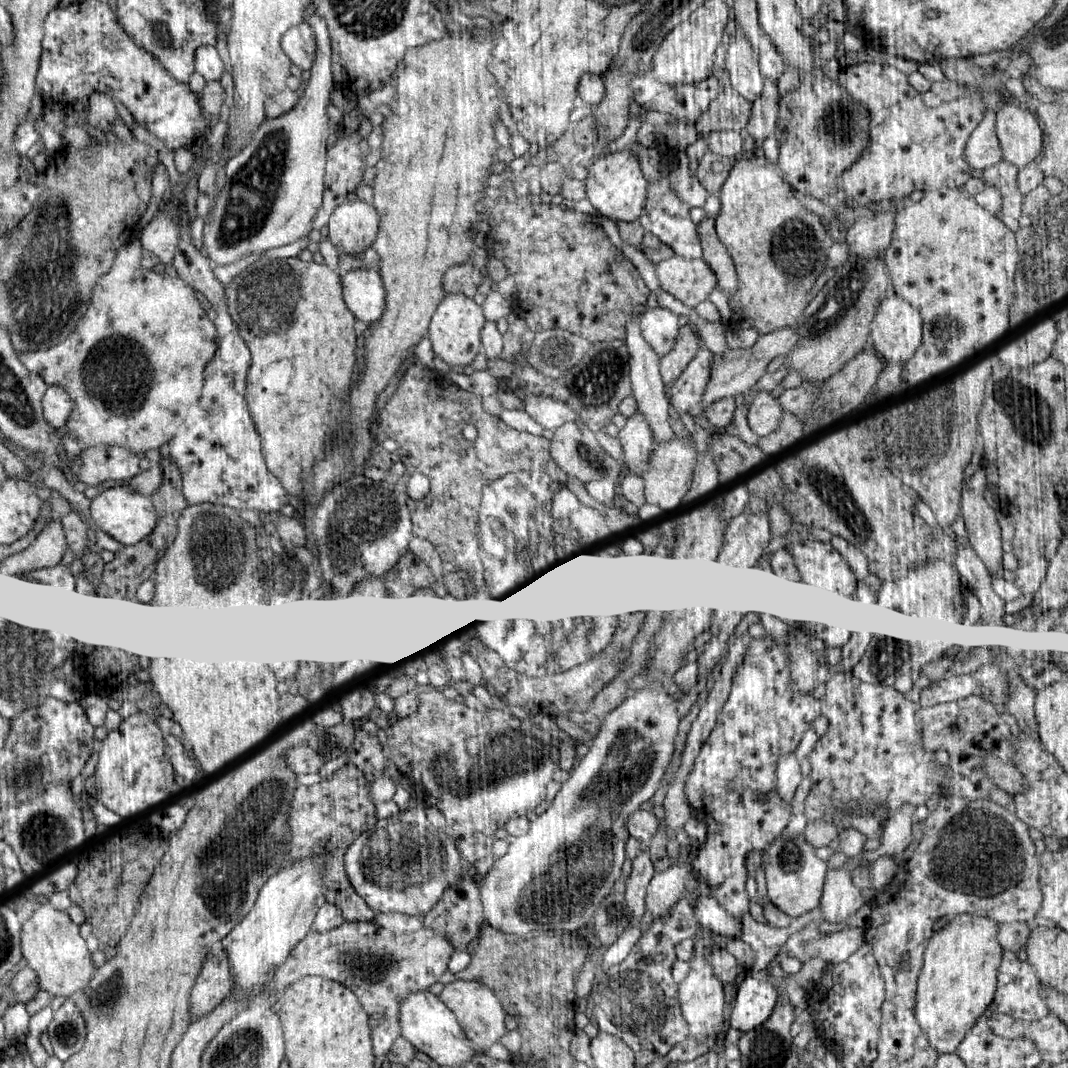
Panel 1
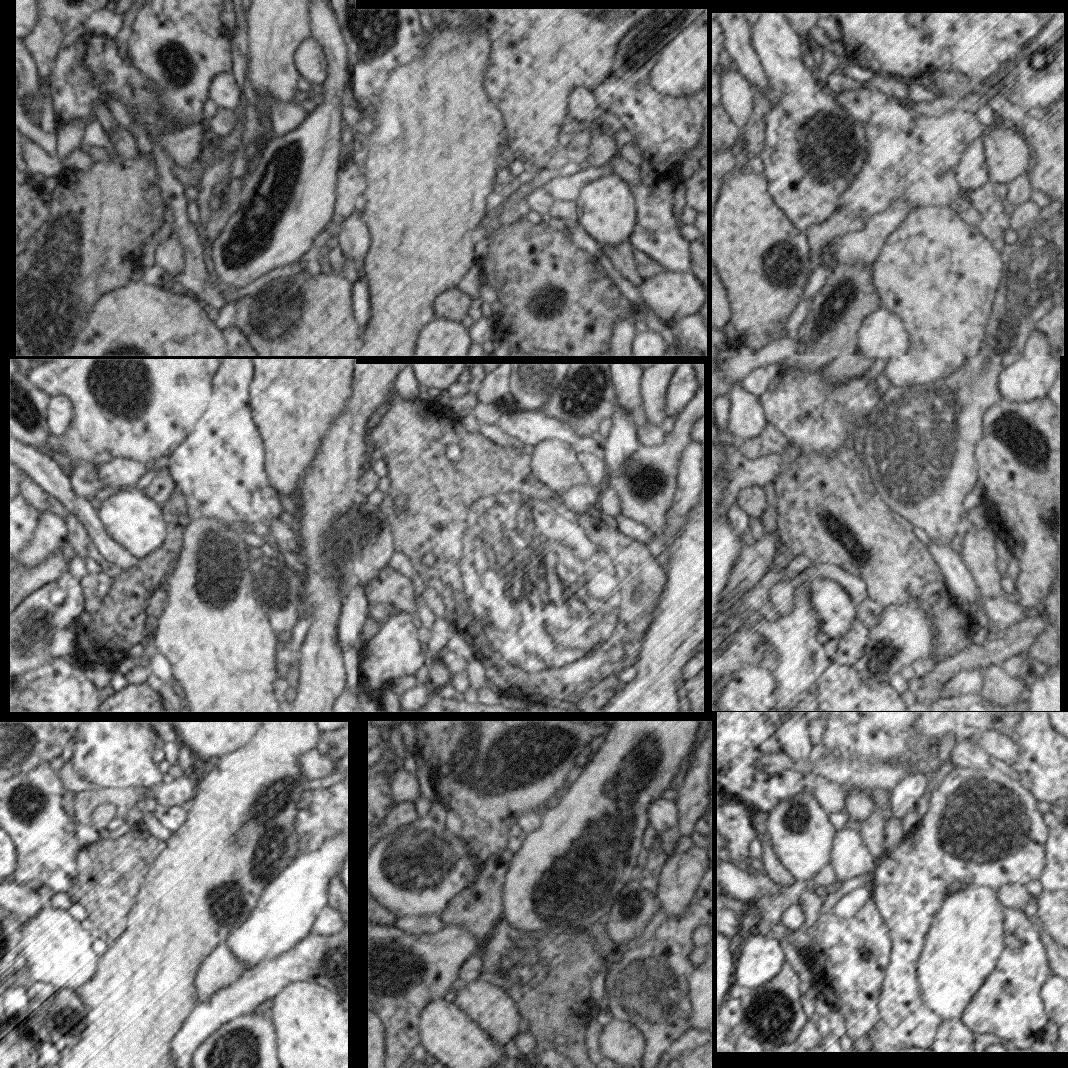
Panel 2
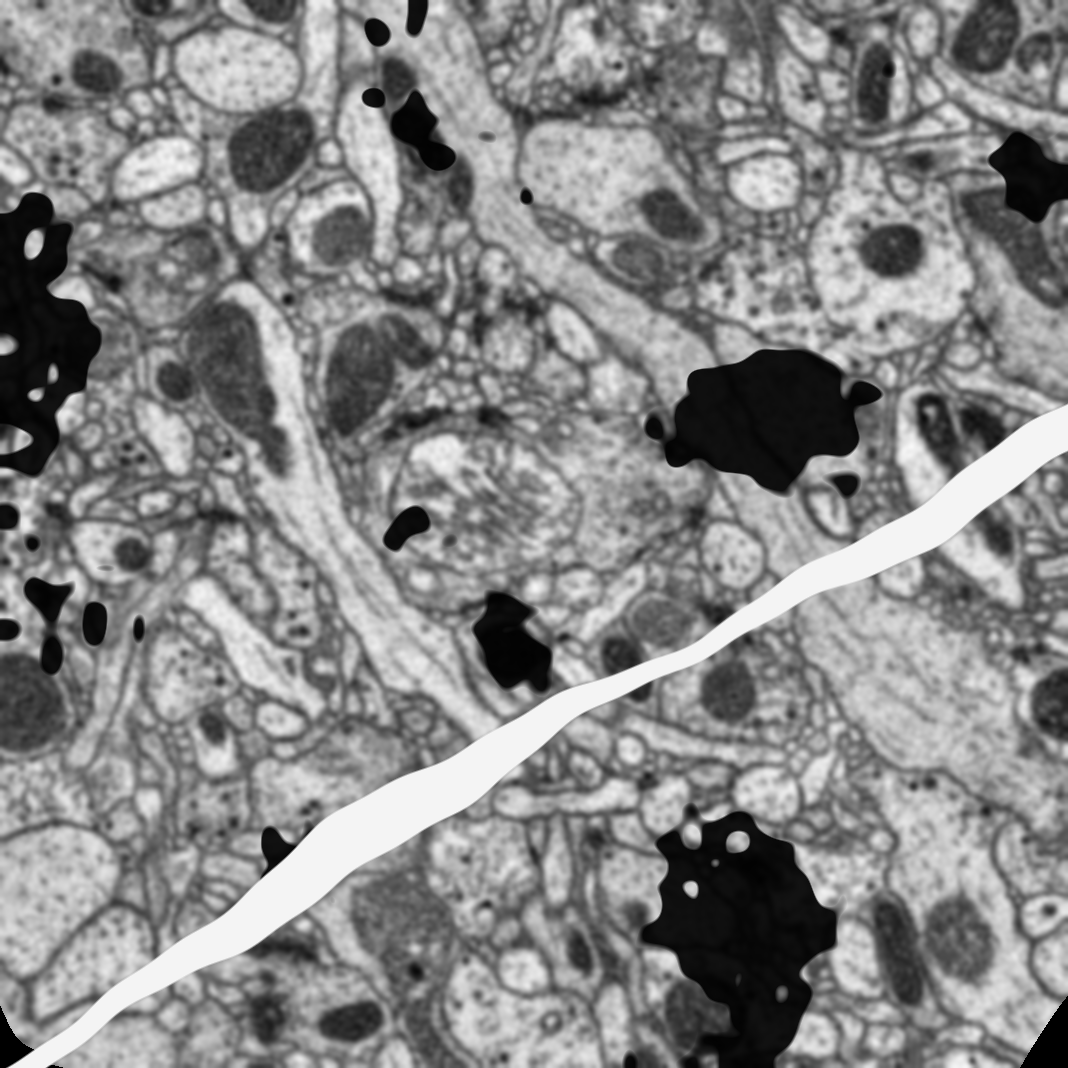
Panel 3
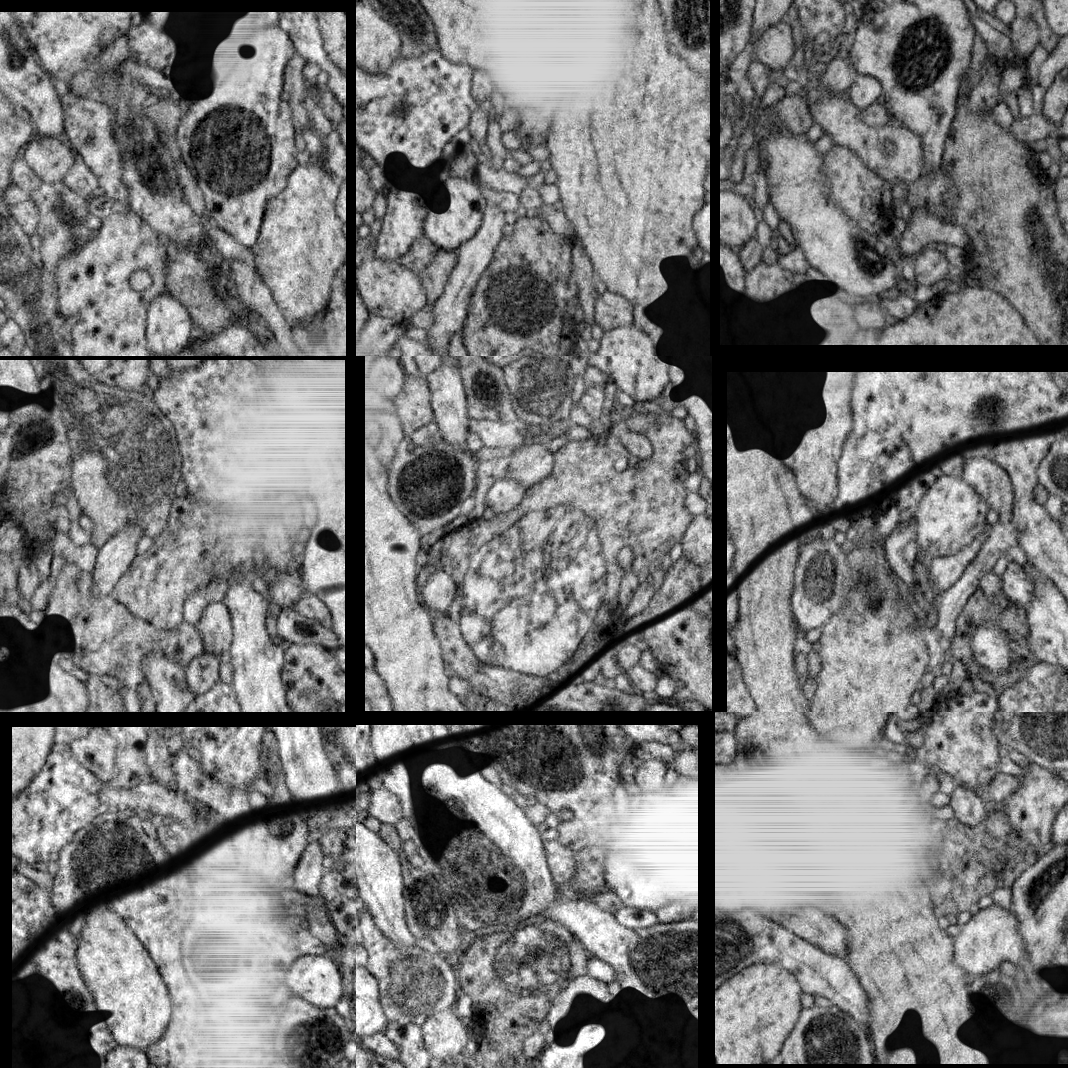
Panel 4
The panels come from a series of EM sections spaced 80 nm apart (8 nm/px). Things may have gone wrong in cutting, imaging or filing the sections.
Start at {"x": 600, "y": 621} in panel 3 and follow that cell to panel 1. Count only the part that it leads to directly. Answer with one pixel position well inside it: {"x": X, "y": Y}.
{"x": 549, "y": 413}

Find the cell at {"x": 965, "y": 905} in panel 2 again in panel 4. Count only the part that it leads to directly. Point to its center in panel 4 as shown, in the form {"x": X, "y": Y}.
{"x": 127, "y": 987}

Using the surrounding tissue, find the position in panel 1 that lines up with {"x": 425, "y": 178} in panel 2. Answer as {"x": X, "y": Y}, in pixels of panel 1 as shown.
{"x": 433, "y": 158}

